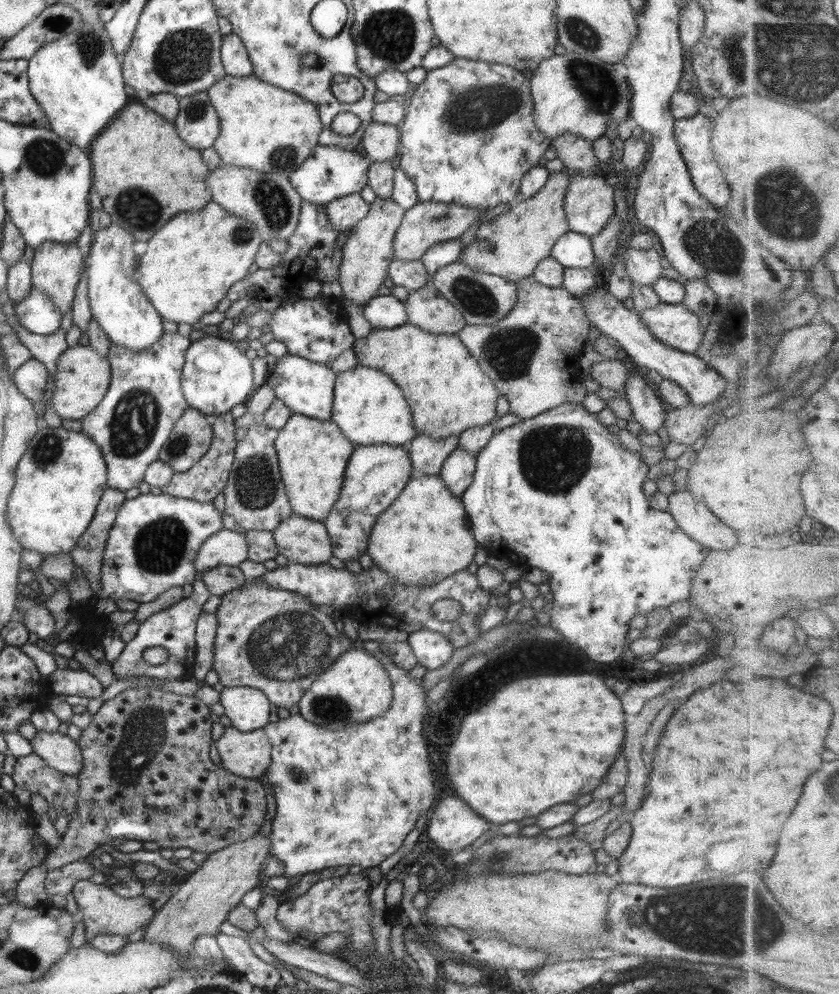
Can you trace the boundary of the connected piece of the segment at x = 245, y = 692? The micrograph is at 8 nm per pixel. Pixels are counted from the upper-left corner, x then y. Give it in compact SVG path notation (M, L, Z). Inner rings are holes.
M236 686L224 687L219 693L224 715L231 719L233 728L254 732L269 724L271 702L262 690Z

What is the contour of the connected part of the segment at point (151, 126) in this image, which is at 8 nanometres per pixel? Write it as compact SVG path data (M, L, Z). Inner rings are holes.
M130 102L115 118L113 122L92 142L88 150L89 158L92 164L92 185L96 188L96 194L102 199L103 210L108 212L111 216L112 223L117 226L122 226L124 230L130 230L130 234L136 238L136 240L150 240L156 230L160 230L170 218L172 214L180 214L180 212L190 212L190 210L202 210L208 202L212 201L212 197L208 187L206 186L206 178L211 174L208 166L202 159L202 151L196 150L196 148L190 148L188 144L184 143L177 134L176 128L173 122L169 122L164 117L160 117L160 114L149 110L144 103L136 104L136 102Z

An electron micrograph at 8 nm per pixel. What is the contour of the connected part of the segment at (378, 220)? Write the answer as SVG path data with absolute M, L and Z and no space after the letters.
M377 197L369 205L368 214L351 229L351 234L342 247L342 259L338 265L338 281L343 290L341 299L348 298L356 306L364 306L368 300L378 296L378 288L388 278L390 263L394 258L392 244L406 210L392 198Z

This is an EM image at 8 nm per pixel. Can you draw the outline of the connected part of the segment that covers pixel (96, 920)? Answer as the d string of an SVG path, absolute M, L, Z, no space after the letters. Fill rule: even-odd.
M82 879L74 884L71 890L77 905L79 906L80 917L84 920L86 943L90 944L96 934L116 934L116 936L130 936L136 930L144 928L154 918L152 899L140 895L134 898L122 898L106 884L96 884L89 879Z

